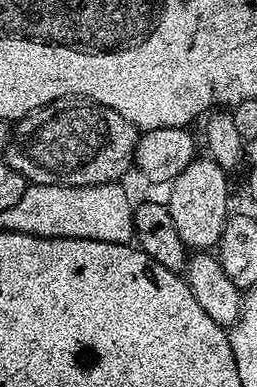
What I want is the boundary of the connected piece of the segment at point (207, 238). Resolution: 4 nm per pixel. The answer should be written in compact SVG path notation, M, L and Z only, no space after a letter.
M206 154L196 155L193 162L189 162L189 166L185 166L185 170L181 170L177 174L177 178L172 180L166 189L167 197L165 203L169 214L173 218L173 223L177 225L177 234L181 234L184 244L191 250L211 250L218 245L221 238L221 230L229 215L227 209L227 180L229 173Z

